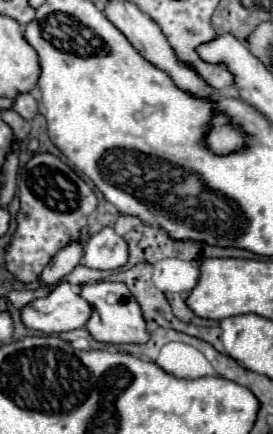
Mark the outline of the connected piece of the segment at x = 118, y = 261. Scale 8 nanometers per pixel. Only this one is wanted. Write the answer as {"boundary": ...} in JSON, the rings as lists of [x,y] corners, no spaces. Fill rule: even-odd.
{"boundary":[[[111,227],[95,233],[85,247],[85,265],[91,269],[119,269],[127,263],[127,243]]]}

